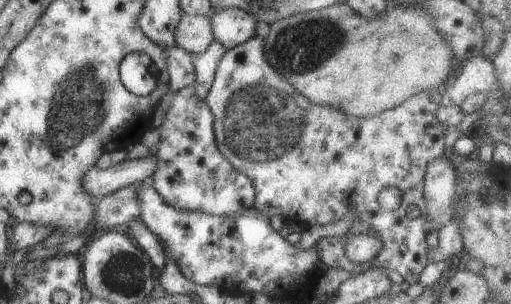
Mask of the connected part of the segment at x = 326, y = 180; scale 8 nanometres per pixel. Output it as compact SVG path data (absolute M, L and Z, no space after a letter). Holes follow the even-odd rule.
M256 35L227 49L218 63L215 79L205 98L214 115L213 129L217 147L228 162L248 176L255 186L253 207L269 219L282 212L286 218L300 220L302 228L335 223L347 212L356 213L357 219L346 235L318 240L316 247L319 248L322 266L335 266L355 275L380 267L387 272L396 270L410 285L418 282L420 272L429 264L429 247L426 244L427 202L423 194L425 174L432 159L448 155L444 139L447 125L438 121L434 115L441 105L441 94L436 88L430 87L380 114L366 118L351 117L336 107L315 105L309 98L297 93L268 62L264 41L265 38ZM389 186L400 189L402 202L392 210L384 210L376 196L380 190ZM365 233L375 233L382 241L382 248L370 260L352 262L346 256L347 238Z

